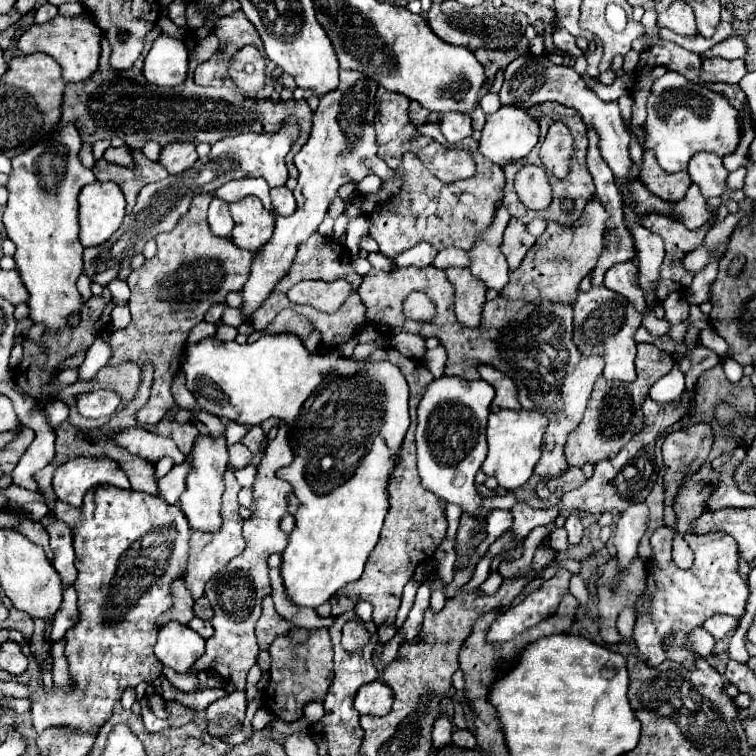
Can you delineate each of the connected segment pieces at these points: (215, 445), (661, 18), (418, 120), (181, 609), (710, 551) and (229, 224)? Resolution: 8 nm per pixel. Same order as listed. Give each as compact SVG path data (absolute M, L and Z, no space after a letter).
M198 435L190 455L186 457L186 461L190 463L190 475L186 475L186 491L180 495L180 507L188 519L188 523L196 529L196 531L206 531L212 533L222 525L220 519L220 497L224 493L224 471L228 467L228 449L226 449L226 439L224 437L210 437L210 435Z
M674 1L664 13L658 15L658 25L678 35L696 35L694 13L686 1Z
M410 103L410 121L414 123L414 125L422 125L422 123L426 123L428 121L428 113L430 111L426 111L420 103Z
M176 579L172 583L172 595L174 595L174 603L172 603L170 611L162 613L156 619L156 627L162 627L168 621L178 621L178 623L184 623L186 625L194 617L194 611L192 611L194 599L190 597L190 591L186 589L184 579Z
M660 527L650 539L654 549L654 559L648 563L646 587L648 593L652 595L652 607L650 611L644 611L636 619L634 641L642 659L648 665L660 665L664 659L672 659L690 669L694 667L698 655L684 647L674 647L674 641L670 641L664 647L664 639L674 635L676 643L682 645L686 635L712 615L722 613L722 615L732 615L736 619L742 617L748 599L748 585L738 573L738 543L730 535L686 533L684 539L694 551L694 565L686 571L678 569L676 563L672 561L672 539L674 531L668 527Z
M212 199L210 209L208 209L208 223L214 235L218 237L230 237L232 229L234 229L234 221L232 215L228 211L228 203L220 201L220 199Z

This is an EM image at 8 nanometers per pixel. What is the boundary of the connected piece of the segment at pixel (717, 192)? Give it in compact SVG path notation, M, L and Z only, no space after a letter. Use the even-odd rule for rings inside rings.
M696 153L688 163L688 173L694 185L700 187L706 199L722 197L726 193L728 171L722 165L722 159L714 153Z

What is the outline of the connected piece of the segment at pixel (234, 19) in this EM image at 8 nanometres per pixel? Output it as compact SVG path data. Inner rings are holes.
M242 11L218 19L216 37L220 41L220 53L234 53L244 45L256 45L262 51L262 39Z

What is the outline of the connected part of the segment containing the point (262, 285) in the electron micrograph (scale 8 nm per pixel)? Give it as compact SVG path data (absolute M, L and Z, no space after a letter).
M340 69L338 89L326 93L314 113L314 125L308 143L296 153L294 165L298 167L298 185L294 197L298 207L288 217L276 217L276 227L272 239L258 251L252 259L252 269L246 285L242 287L242 319L248 321L250 315L262 305L262 301L272 293L274 285L288 273L298 245L304 243L312 233L316 233L322 223L330 201L336 197L338 189L348 181L362 181L368 173L376 173L382 181L394 177L394 171L376 155L378 145L374 137L374 117L376 117L376 95L378 83L368 79L360 71Z

